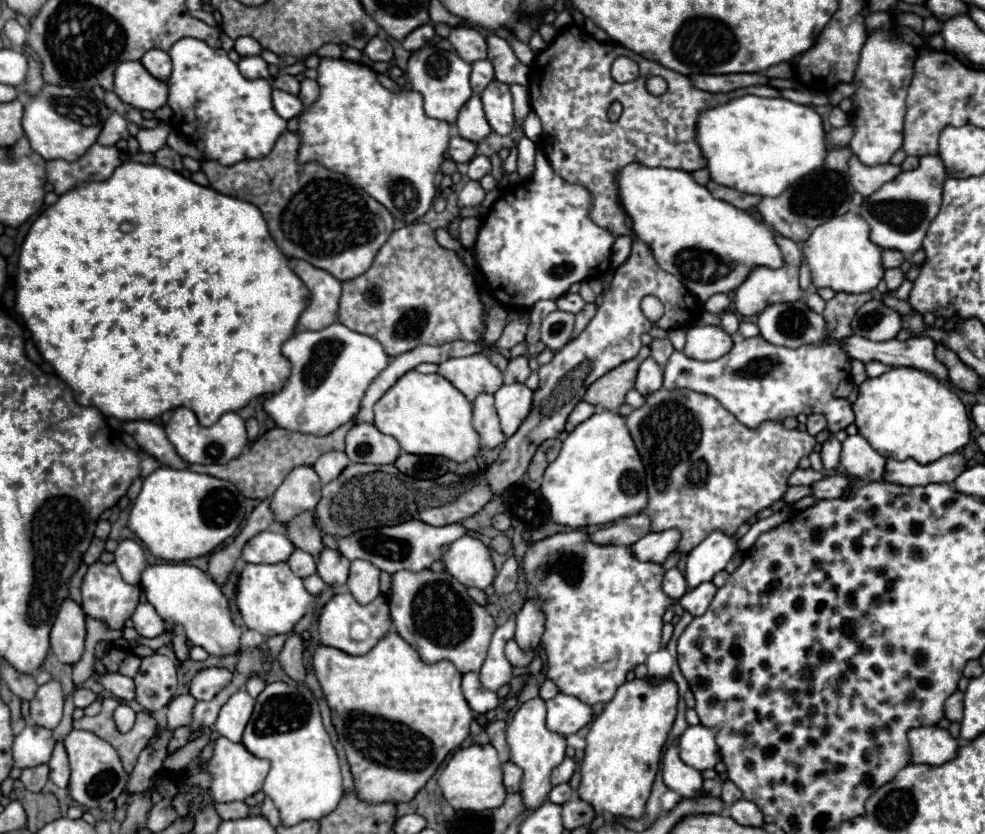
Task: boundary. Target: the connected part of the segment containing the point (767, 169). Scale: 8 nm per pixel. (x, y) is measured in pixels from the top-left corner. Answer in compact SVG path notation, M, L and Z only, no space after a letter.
M756 95L736 97L724 105L704 109L696 123L696 143L700 145L700 151L708 161L706 169L710 171L710 179L714 183L762 197L778 197L788 185L812 173L812 169L818 169L820 161L824 161L828 153L826 133L822 129L822 119L816 111L782 97L764 99Z

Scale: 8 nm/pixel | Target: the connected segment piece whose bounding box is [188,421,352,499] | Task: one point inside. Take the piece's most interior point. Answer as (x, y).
(257, 474)

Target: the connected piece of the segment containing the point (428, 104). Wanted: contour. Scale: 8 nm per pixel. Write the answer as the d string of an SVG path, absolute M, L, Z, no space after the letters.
M426 45L414 51L408 59L408 79L414 91L422 93L424 97L424 113L434 119L442 119L448 123L456 121L456 113L472 95L470 89L470 65L462 61L456 53L446 51L438 45Z

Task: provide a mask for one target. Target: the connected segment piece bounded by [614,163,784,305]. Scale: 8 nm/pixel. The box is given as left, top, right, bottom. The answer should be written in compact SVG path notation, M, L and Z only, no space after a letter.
M628 163L614 175L614 183L632 233L650 247L656 263L664 271L678 277L684 283L684 287L700 301L700 305L704 305L706 299L710 299L716 293L734 291L754 267L766 265L776 269L784 263L782 253L774 241L774 231L768 225L736 209L734 205L728 205L726 201L712 197L708 189L698 185L686 171L664 167L652 169L642 163Z

